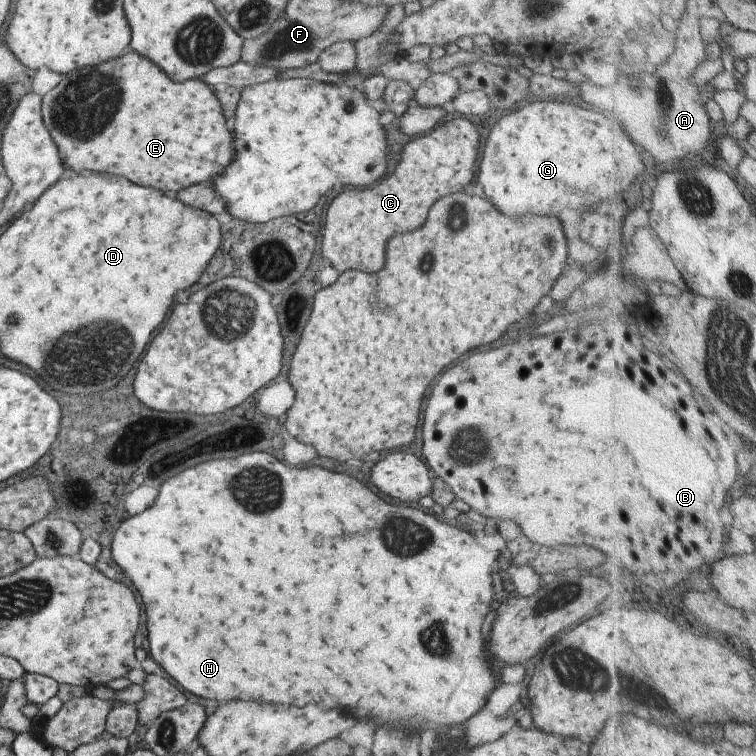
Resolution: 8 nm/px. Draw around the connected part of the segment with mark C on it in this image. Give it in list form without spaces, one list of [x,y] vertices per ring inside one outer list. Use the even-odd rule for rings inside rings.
[[[451,118],[428,133],[409,138],[389,176],[371,188],[343,190],[331,200],[323,218],[321,254],[337,272],[361,270],[377,272],[383,264],[385,242],[393,234],[421,226],[429,206],[451,192],[463,190],[473,178],[479,152],[479,135],[465,118]]]

